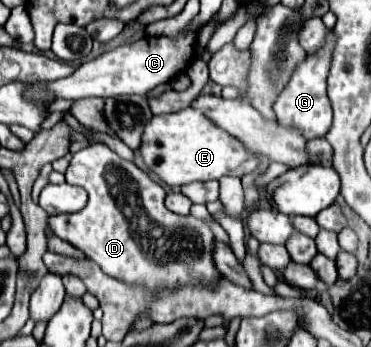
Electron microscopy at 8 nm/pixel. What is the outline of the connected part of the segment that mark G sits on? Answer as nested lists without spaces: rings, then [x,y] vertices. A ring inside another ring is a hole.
[[[331,33],[327,37],[327,45],[315,53],[313,57],[307,57],[291,75],[291,81],[287,87],[281,91],[279,99],[273,105],[273,111],[277,121],[281,125],[291,125],[303,133],[305,139],[315,139],[315,137],[325,137],[329,127],[331,127],[331,103],[327,97],[327,75],[329,75],[329,61],[331,61],[331,51],[333,51],[335,35]]]

